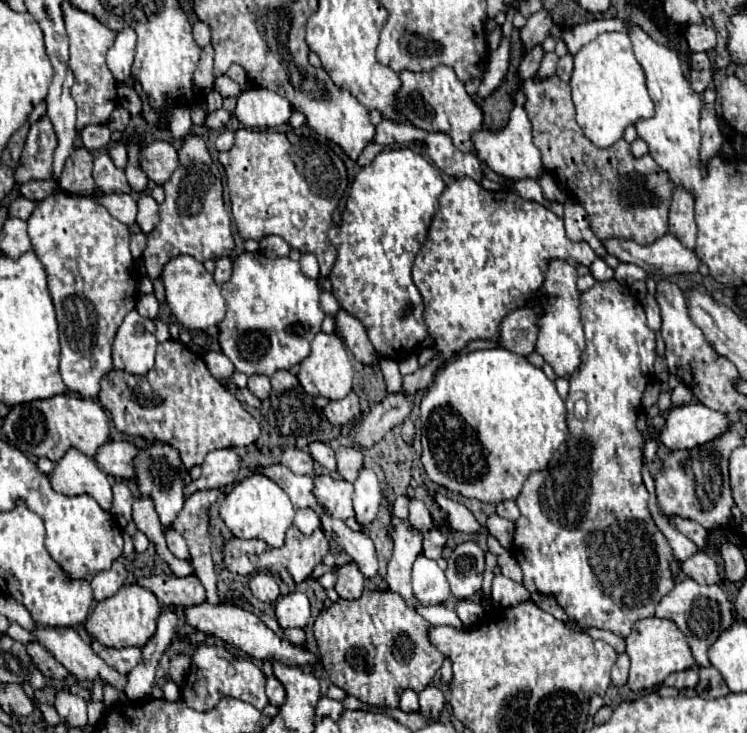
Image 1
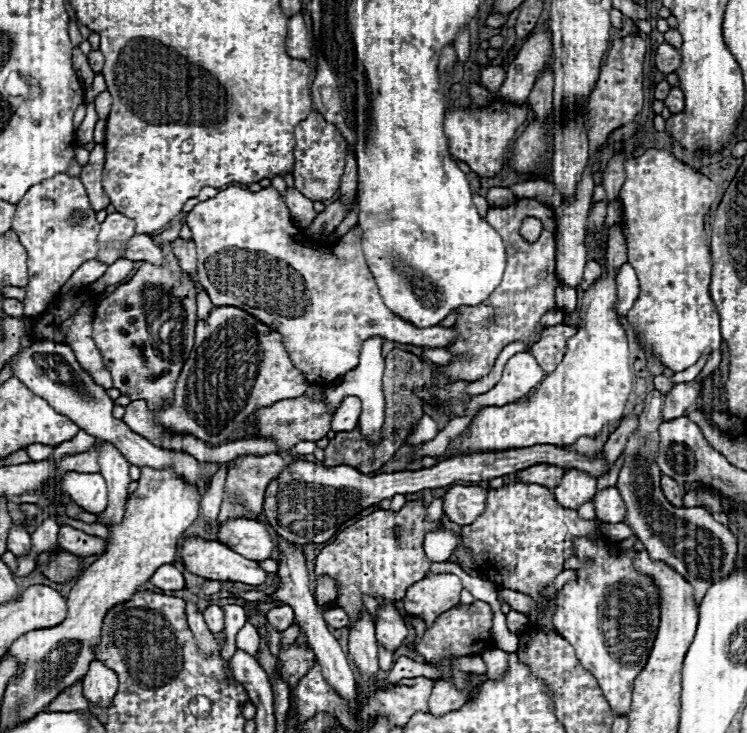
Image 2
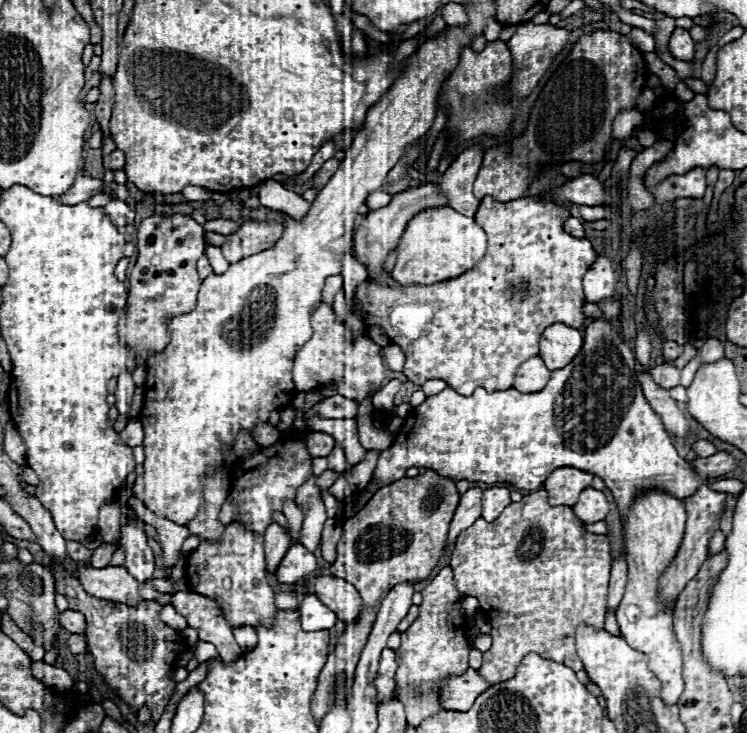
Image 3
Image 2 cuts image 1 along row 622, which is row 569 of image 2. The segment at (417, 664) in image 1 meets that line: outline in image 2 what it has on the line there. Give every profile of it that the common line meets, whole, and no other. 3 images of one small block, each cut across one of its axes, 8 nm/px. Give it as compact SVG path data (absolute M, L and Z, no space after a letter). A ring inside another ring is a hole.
M410 500L398 512L374 510L342 530L336 540L318 554L314 572L316 576L330 576L338 584L336 604L352 622L360 620L360 614L366 610L364 596L372 596L380 602L402 600L408 586L422 580L430 570L432 562L428 562L424 554L424 534L428 534L428 530L438 530L442 520L428 522L426 508L422 500Z

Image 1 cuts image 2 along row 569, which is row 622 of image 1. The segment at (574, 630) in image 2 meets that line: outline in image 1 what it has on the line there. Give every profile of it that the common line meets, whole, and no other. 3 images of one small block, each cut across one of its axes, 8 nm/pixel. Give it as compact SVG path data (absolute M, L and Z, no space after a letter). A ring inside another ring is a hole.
M608 280L608 282L596 282L588 292L580 294L580 314L582 314L582 324L584 324L584 332L586 332L586 348L582 352L582 364L578 366L578 372L574 372L570 376L570 392L566 398L566 422L568 422L568 430L572 430L572 438L568 440L568 446L560 446L554 452L554 458L550 460L548 468L542 472L532 472L526 482L524 482L524 494L520 492L516 504L520 508L520 518L516 520L516 534L514 534L514 558L516 562L522 566L524 572L524 586L530 592L540 592L546 596L554 596L556 602L566 610L566 614L586 626L592 628L600 628L600 630L610 630L622 638L626 638L630 634L630 628L636 620L654 616L654 608L656 604L662 600L662 596L666 592L672 590L674 582L670 578L670 562L674 560L672 556L672 548L668 544L668 540L664 538L664 534L656 528L656 524L652 522L652 516L648 512L648 490L644 486L642 480L642 448L644 448L644 438L642 434L636 430L636 416L640 412L640 402L642 402L642 392L654 372L654 358L656 358L656 334L646 326L646 316L642 310L642 304L632 296L632 292L618 284L616 280ZM578 400L586 400L588 404L588 414L584 420L578 420L574 416L574 404Z

